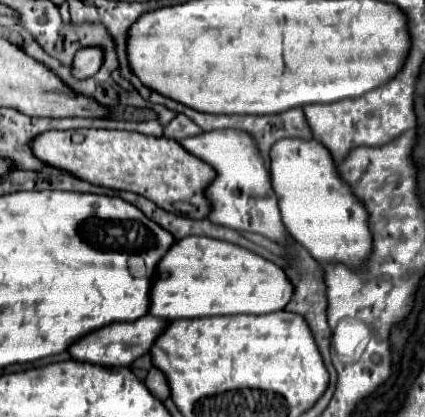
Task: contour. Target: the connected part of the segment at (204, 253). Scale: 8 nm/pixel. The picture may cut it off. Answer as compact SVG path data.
M190 237L176 241L158 261L150 287L148 313L168 321L234 313L262 315L284 309L288 299L290 281L272 261L226 241Z

